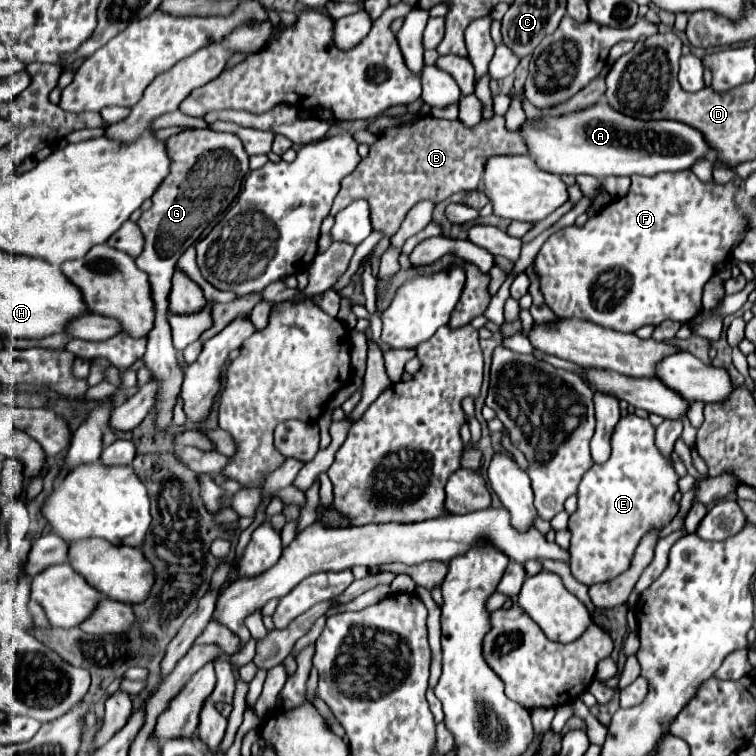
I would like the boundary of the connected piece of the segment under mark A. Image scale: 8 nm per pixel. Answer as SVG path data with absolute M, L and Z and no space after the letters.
M606 102L594 104L560 118L524 122L520 134L530 148L528 156L538 168L554 174L606 176L654 176L658 172L690 170L700 158L708 158L712 146L702 132L676 120L638 120L612 110Z

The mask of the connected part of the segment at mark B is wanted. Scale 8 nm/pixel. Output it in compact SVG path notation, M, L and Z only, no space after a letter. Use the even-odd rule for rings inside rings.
M388 116L388 134L382 134L378 142L370 146L366 158L350 172L334 200L332 214L346 208L356 198L366 198L372 212L372 228L382 230L386 236L398 232L408 210L420 200L442 202L454 192L474 190L482 180L484 164L492 156L526 154L520 134L508 132L504 116L482 120L472 130L460 120L438 120L434 116L418 116L412 124L404 126Z

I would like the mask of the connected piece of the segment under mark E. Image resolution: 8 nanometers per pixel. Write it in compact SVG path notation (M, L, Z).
M636 414L624 416L612 432L610 446L612 446L612 454L608 462L594 464L584 474L582 484L578 488L578 508L570 516L570 522L568 522L568 528L572 532L570 570L572 570L572 576L586 586L614 580L616 576L626 572L640 538L650 528L664 528L678 512L678 504L672 500L674 492L678 490L676 472L666 462L666 458L662 458L662 454L658 452L654 444L654 428L650 420L638 418Z

